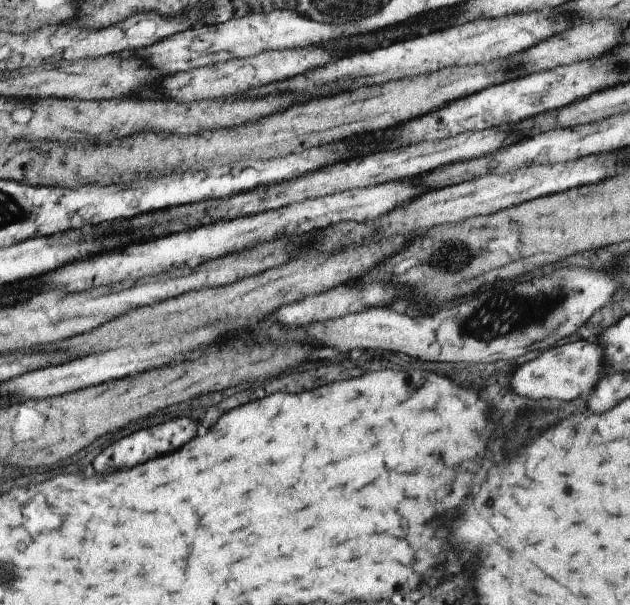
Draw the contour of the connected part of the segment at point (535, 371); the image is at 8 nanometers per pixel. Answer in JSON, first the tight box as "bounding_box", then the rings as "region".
{"bounding_box":[513,339,604,401],"region":[[[579,339],[569,345],[561,345],[555,349],[545,351],[535,361],[529,361],[521,365],[513,373],[513,391],[521,397],[533,397],[533,399],[559,399],[559,401],[571,401],[577,397],[587,397],[597,381],[603,377],[601,369],[604,369],[604,347],[598,341]]]}

